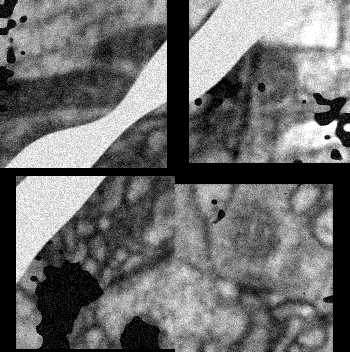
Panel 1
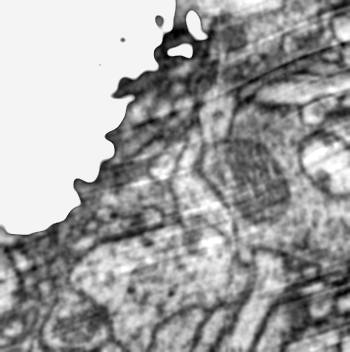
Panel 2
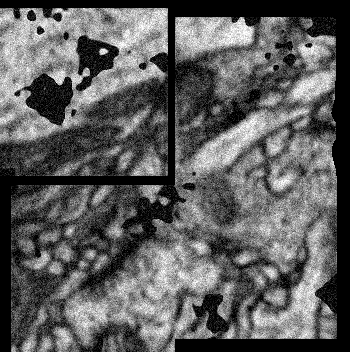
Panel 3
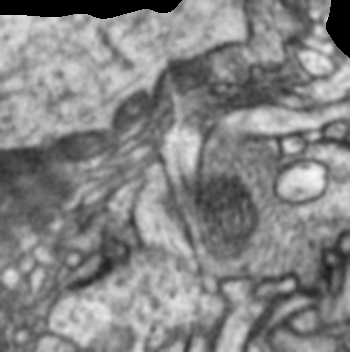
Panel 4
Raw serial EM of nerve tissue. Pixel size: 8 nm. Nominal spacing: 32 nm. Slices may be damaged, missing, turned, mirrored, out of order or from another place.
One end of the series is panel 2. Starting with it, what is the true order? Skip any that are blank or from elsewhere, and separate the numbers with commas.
2, 4, 1, 3

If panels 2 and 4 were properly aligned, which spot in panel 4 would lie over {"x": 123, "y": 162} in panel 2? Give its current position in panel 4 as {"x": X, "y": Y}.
{"x": 83, "y": 203}

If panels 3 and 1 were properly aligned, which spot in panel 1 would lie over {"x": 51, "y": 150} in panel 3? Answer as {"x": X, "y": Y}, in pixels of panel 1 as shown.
{"x": 51, "y": 90}

